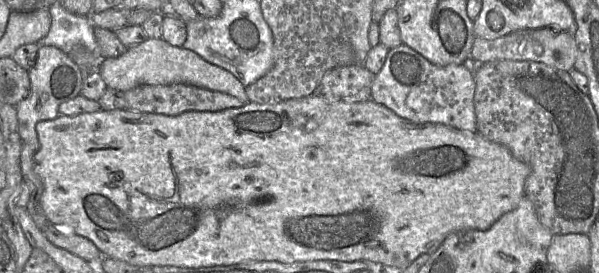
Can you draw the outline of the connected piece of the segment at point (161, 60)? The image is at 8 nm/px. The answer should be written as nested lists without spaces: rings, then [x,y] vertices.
[[[148,38],[136,46],[127,48],[127,51],[119,57],[104,59],[99,68],[99,73],[108,88],[122,92],[140,85],[181,83],[222,92],[241,100],[244,104],[249,102],[245,87],[233,74],[205,61],[191,50],[168,44],[162,38]]]

